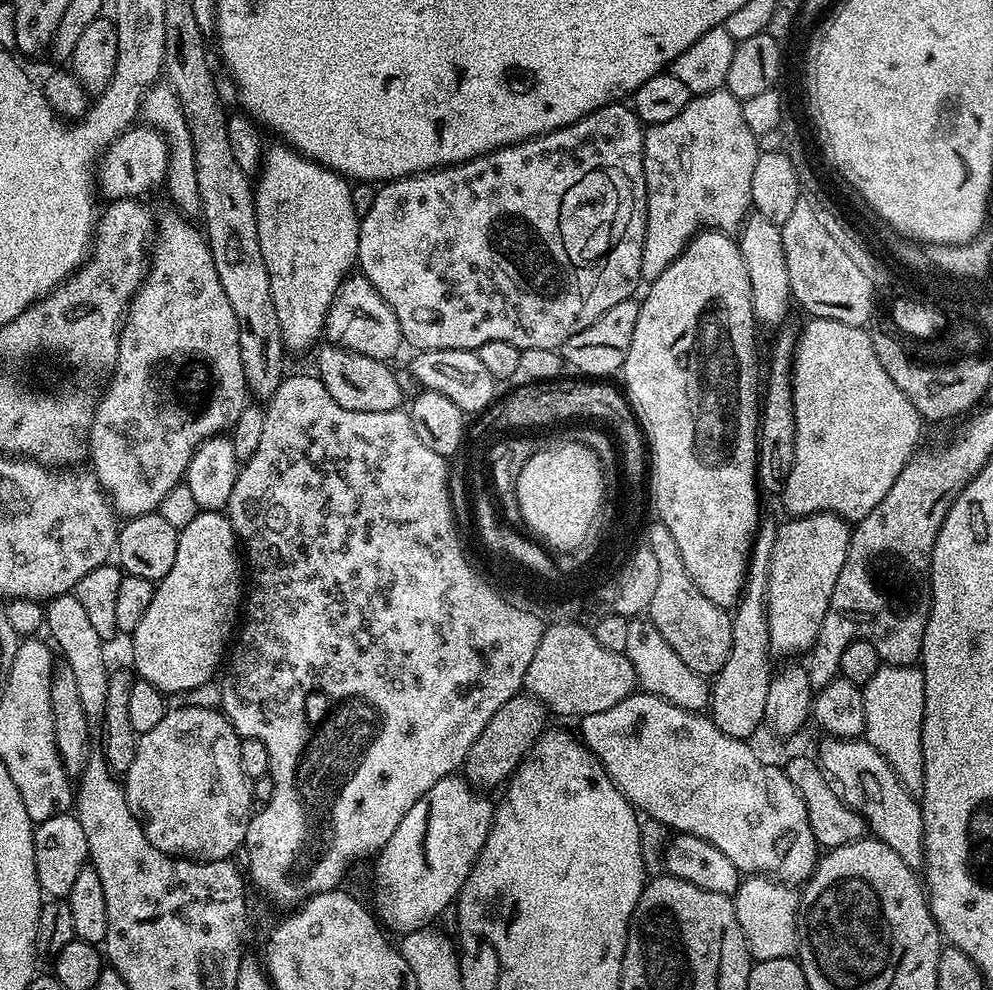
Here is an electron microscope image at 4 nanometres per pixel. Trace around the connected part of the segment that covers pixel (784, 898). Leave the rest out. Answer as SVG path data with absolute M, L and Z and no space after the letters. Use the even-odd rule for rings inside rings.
M767 874L757 875L755 878L749 879L746 884L746 892L748 888L748 909L743 909L742 923L740 929L748 943L748 952L752 955L753 961L769 960L770 958L782 958L783 956L792 956L797 951L798 941L796 938L796 918L800 906L800 898L797 889L789 886L787 883L781 882L779 879L773 878Z

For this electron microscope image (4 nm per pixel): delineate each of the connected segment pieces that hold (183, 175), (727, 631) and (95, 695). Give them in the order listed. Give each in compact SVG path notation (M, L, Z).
M160 82L149 88L144 96L142 116L151 127L160 131L168 141L168 179L166 189L172 204L177 208L179 215L184 218L200 216L200 191L198 190L198 170L194 158L194 142L190 138L190 126L182 114L180 99L176 92L167 83Z
M653 522L649 526L646 546L654 550L654 558L658 561L658 586L654 598L650 598L647 619L658 626L658 634L662 634L662 638L674 646L678 658L682 658L690 670L705 678L715 677L730 654L731 615L710 602L710 598L706 598L706 594L694 586L694 578L690 578L686 562L682 562L682 554L678 554L678 542L674 542L674 534L670 534L664 524Z
M74 594L53 596L47 601L44 610L46 632L52 635L51 643L65 656L66 667L74 674L74 682L78 682L78 694L82 698L82 707L90 718L96 718L103 713L106 706L106 690L110 668L104 665L105 641L98 638L98 633L90 623L86 609Z

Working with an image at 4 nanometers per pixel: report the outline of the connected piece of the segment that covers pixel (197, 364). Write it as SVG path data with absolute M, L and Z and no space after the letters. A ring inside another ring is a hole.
M175 218L160 232L160 241L156 244L156 253L150 256L150 269L145 277L144 285L136 292L132 305L128 308L128 315L120 330L120 345L118 358L111 373L112 381L99 397L96 413L92 419L92 430L88 434L88 447L90 449L91 469L95 472L100 484L109 495L117 513L121 517L131 518L144 516L147 512L155 512L160 507L162 498L174 490L174 486L185 479L185 472L191 462L191 456L204 440L231 429L238 414L242 414L246 403L246 385L244 371L242 370L242 354L238 346L238 322L234 318L234 309L230 306L230 298L226 298L226 290L222 290L222 282L218 282L212 251L208 249L207 239L199 227L191 228L191 223Z

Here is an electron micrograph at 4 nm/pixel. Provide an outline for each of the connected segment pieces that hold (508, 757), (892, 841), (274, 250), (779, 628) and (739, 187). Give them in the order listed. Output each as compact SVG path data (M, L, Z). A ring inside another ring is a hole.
M517 694L506 702L502 702L494 718L486 722L486 730L482 730L474 746L470 746L470 754L466 754L462 772L468 783L479 786L481 789L492 788L500 783L503 785L519 768L524 757L536 745L537 740L544 735L549 727L548 716L550 717L550 712L543 701L531 694Z
M825 735L820 744L818 763L824 775L834 785L847 808L853 808L864 817L867 831L881 840L902 862L914 870L925 863L924 815L920 813L920 802L911 796L894 770L863 738L841 738Z
M283 142L263 149L259 176L260 181L257 179L254 184L258 246L262 246L262 258L270 274L270 294L274 298L274 310L278 310L278 326L282 326L284 347L289 353L300 352L316 339L321 339L338 286L357 263L360 218L355 216L351 201L353 185L340 173L308 159Z
M815 512L809 516L798 516L795 518L785 519L785 524L781 523L776 529L776 541L774 542L774 554L770 554L770 578L768 579L768 629L770 630L770 642L773 649L780 650L780 648L804 648L804 650L811 649L812 643L818 638L818 630L822 630L822 618L826 618L826 610L830 606L830 594L834 594L834 582L838 582L838 574L842 574L842 566L846 566L846 554L850 546L850 538L852 537L852 528L849 521L844 520L840 516L835 516L832 512Z
M727 90L707 92L705 96L693 95L678 118L653 124L645 131L646 230L640 271L645 281L659 278L701 229L732 234L743 225L752 208L750 181L754 178L754 162L758 162L759 157L757 137L750 126L746 126L746 118L742 118L742 103Z

